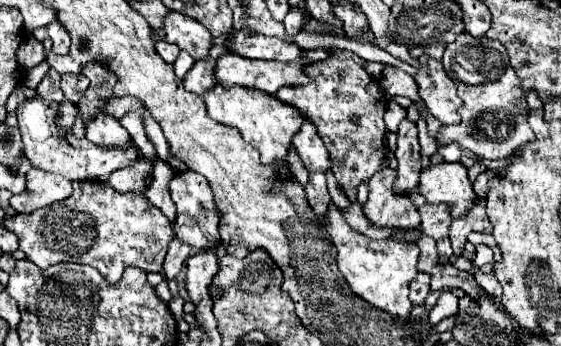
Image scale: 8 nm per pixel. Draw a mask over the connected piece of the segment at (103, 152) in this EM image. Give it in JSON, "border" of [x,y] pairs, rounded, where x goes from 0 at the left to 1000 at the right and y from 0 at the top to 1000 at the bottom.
{"border":[[[48,292],[37,298],[30,315],[34,338],[34,379],[45,413],[41,448],[52,460],[55,483],[87,494],[87,500],[105,500],[109,512],[119,512],[123,523],[141,523],[141,517],[169,517],[169,523],[191,523],[194,506],[209,488],[230,483],[244,460],[244,425],[180,425],[152,396],[141,402],[134,396],[130,379],[109,379],[98,355],[105,332],[105,298],[91,292]]]}

